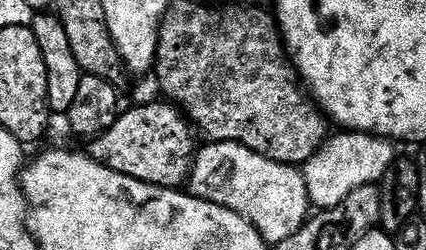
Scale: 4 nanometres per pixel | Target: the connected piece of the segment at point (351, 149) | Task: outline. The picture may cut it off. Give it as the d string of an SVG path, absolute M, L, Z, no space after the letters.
M361 131L338 134L342 135L333 134L325 146L300 167L304 181L308 185L311 204L318 209L340 205L361 187L381 184L396 162L396 147L389 139L363 135Z

